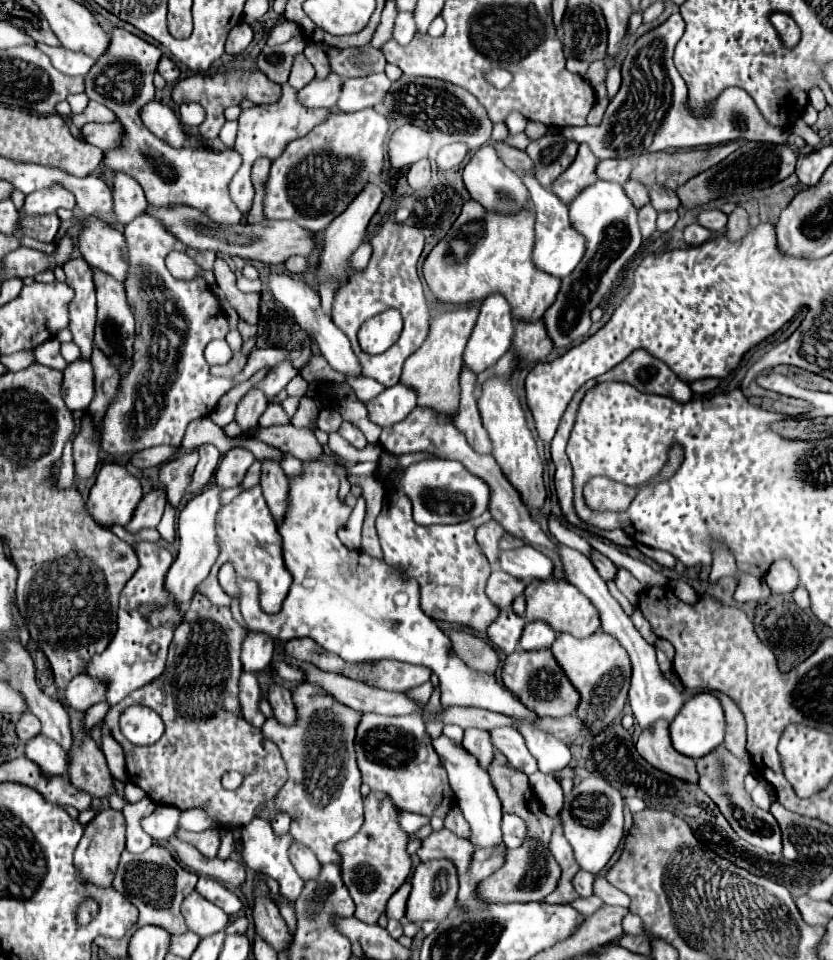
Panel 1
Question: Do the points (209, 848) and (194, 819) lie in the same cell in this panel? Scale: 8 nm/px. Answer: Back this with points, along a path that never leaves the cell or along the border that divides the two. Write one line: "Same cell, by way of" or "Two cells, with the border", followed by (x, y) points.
Two cells, with the border (178, 830), (201, 832), (212, 828), (217, 829)

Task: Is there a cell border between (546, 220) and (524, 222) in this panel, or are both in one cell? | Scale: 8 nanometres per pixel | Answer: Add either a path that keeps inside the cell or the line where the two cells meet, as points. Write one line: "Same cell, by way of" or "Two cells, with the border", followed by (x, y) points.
Two cells, with the border (529, 203), (536, 211), (534, 251), (532, 254), (534, 266), (538, 270), (554, 275), (562, 280)

